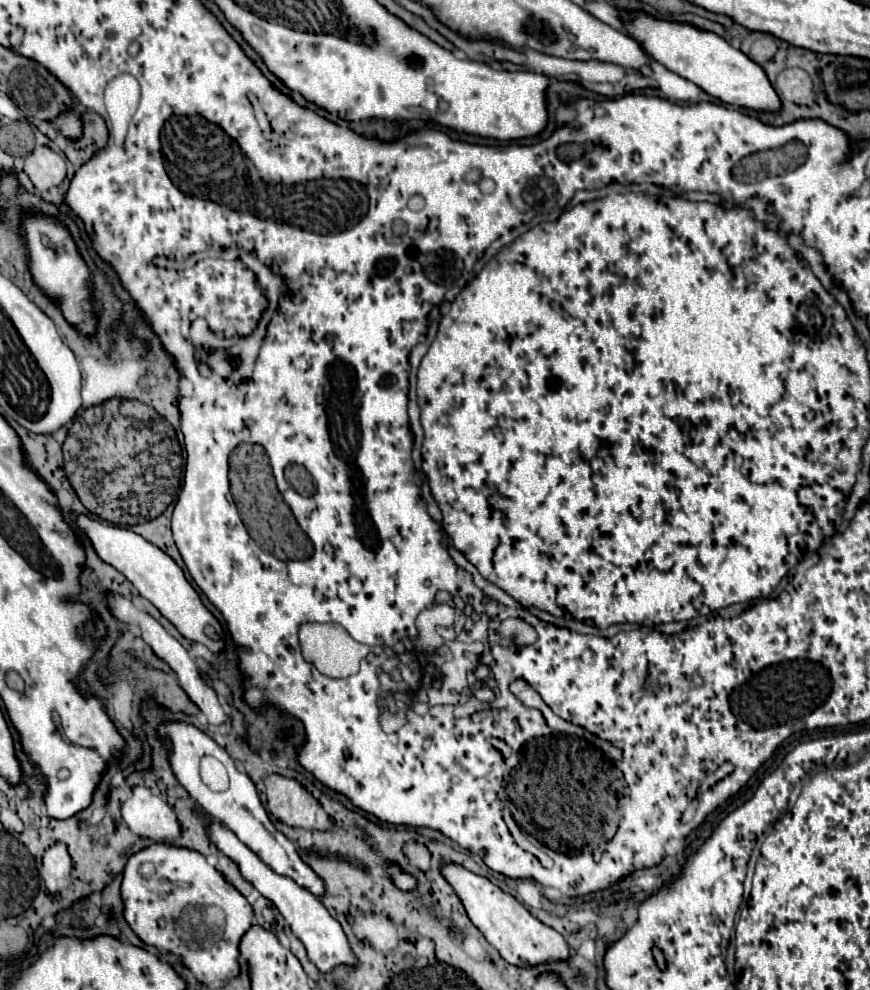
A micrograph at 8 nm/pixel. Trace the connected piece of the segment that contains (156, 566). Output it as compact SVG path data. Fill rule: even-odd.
M83 514L75 516L75 522L81 530L87 532L87 536L89 536L91 544L95 546L99 558L103 562L115 566L121 574L125 574L127 580L135 586L135 590L143 598L147 598L185 638L189 638L193 642L201 642L213 652L223 650L223 640L213 640L207 636L207 628L213 628L219 636L223 636L221 624L203 606L199 594L187 582L183 570L175 564L175 560L171 556L167 556L163 550L159 550L157 546L147 542L143 536L139 536L127 528L119 528L119 526L113 526L107 522L97 522L97 520L91 520Z

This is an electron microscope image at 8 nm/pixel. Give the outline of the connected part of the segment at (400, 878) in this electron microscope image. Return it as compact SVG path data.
M387 866L387 872L389 872L389 876L393 878L393 882L397 884L397 888L401 888L401 890L413 890L415 886L417 886L417 880L413 878L413 876L409 876L409 874L405 874L399 866Z

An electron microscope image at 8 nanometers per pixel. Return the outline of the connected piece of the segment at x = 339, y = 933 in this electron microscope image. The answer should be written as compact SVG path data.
M211 822L209 824L209 836L211 842L231 860L235 860L239 864L241 874L245 876L245 880L249 880L265 898L269 898L277 910L281 912L281 916L285 918L285 922L289 924L289 928L293 930L293 934L303 942L309 960L319 968L319 972L329 974L333 972L333 968L337 966L349 966L349 968L357 968L357 956L353 954L349 940L341 928L341 924L327 912L327 908L323 906L321 900L317 900L309 890L297 886L291 878L287 876L279 876L275 874L253 850L249 850L233 832L229 832L223 824Z

